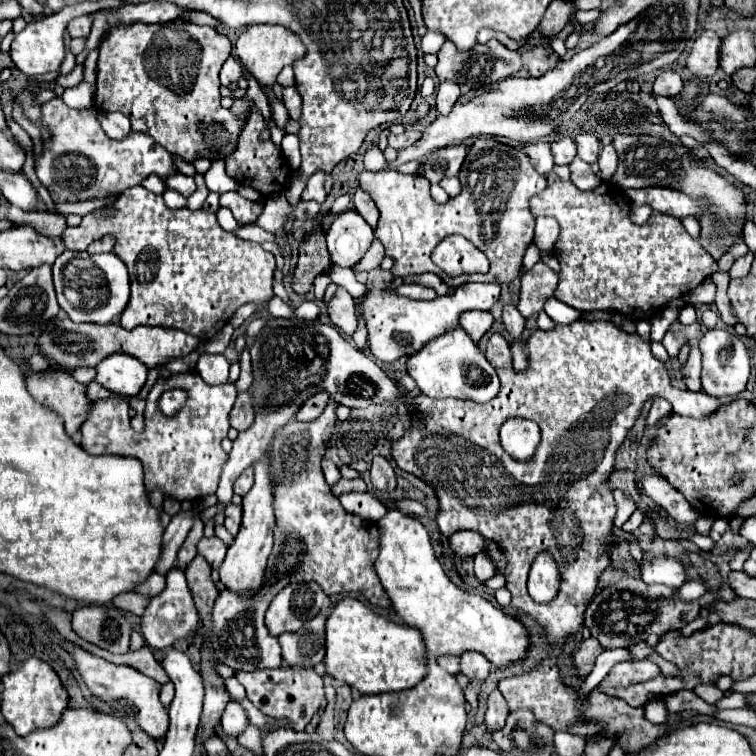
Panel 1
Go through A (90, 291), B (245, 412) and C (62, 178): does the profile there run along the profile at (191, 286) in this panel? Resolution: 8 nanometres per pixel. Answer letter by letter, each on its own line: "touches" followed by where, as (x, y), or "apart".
A: touches (129, 282)
B: apart
C: touches (129, 188)

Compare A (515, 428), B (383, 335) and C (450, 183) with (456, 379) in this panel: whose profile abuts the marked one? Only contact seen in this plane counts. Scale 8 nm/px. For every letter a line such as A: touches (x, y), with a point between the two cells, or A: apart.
A: apart
B: touches (422, 347)
C: apart

